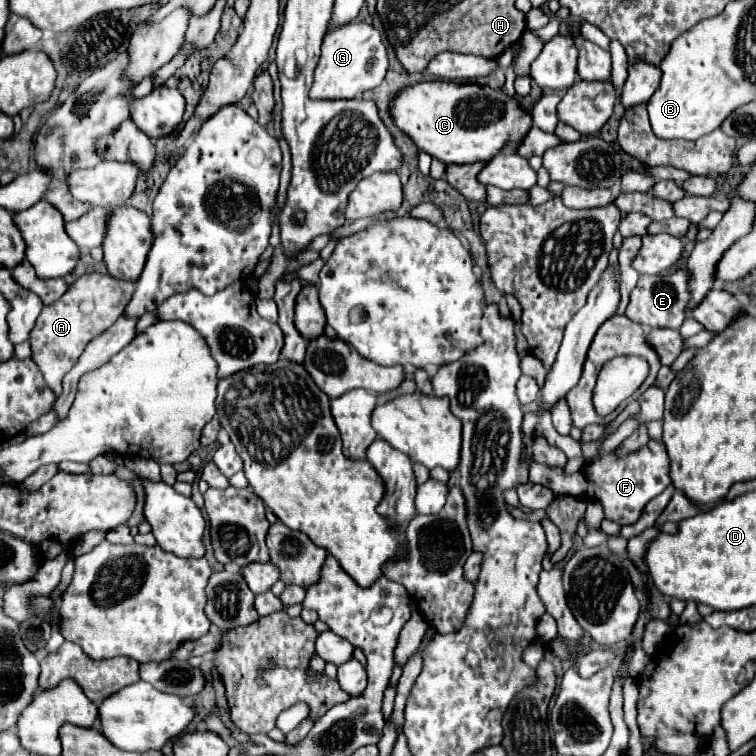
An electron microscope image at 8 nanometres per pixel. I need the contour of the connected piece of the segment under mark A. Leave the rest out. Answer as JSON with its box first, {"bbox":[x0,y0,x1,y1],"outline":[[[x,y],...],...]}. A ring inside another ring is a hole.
{"bbox":[30,272,134,396],"outline":[[[88,272],[82,274],[76,282],[70,284],[70,288],[58,298],[54,304],[44,306],[36,326],[30,332],[30,344],[32,344],[32,358],[38,364],[38,368],[44,374],[46,384],[50,390],[54,390],[56,396],[62,394],[62,378],[70,368],[78,362],[78,356],[84,352],[86,344],[104,332],[108,326],[114,324],[118,316],[122,316],[122,308],[130,302],[130,296],[134,292],[134,282],[112,278],[110,274],[100,272]]]}

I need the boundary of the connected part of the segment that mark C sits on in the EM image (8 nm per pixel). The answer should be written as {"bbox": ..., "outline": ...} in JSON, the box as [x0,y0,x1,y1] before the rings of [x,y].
{"bbox":[390,82,532,164],"outline":[[[418,82],[402,88],[390,98],[394,124],[418,146],[420,152],[444,164],[470,164],[492,160],[508,142],[516,148],[532,126],[530,114],[502,90],[468,82]]]}

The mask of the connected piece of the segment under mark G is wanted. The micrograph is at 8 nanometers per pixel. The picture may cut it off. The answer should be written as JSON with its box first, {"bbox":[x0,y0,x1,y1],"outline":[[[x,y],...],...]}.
{"bbox":[310,22,388,100],"outline":[[[350,22],[324,36],[322,56],[314,72],[310,98],[324,98],[324,100],[360,98],[362,92],[380,86],[386,68],[388,68],[388,52],[380,32],[366,22]]]}

